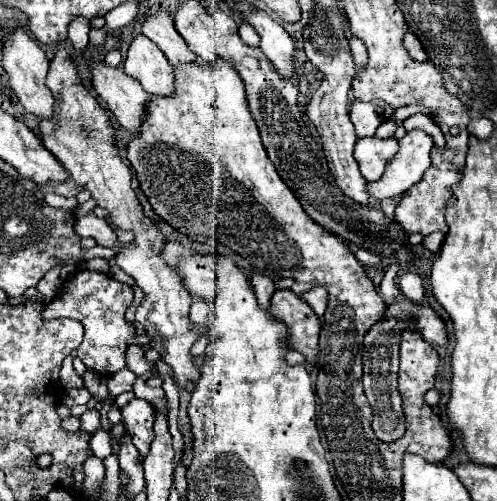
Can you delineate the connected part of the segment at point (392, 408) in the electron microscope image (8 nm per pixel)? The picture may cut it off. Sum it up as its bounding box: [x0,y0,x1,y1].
[364,298,448,442]

